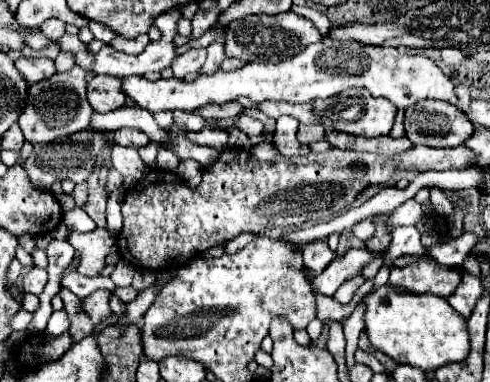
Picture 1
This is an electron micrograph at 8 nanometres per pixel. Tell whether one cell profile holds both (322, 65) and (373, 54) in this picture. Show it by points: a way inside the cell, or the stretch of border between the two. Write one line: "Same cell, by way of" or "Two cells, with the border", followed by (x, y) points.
Same cell, by way of (357, 50)

